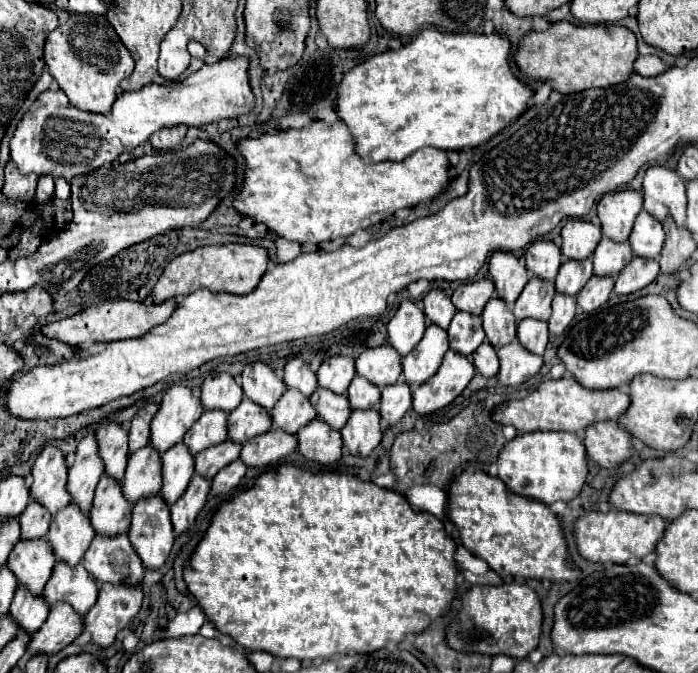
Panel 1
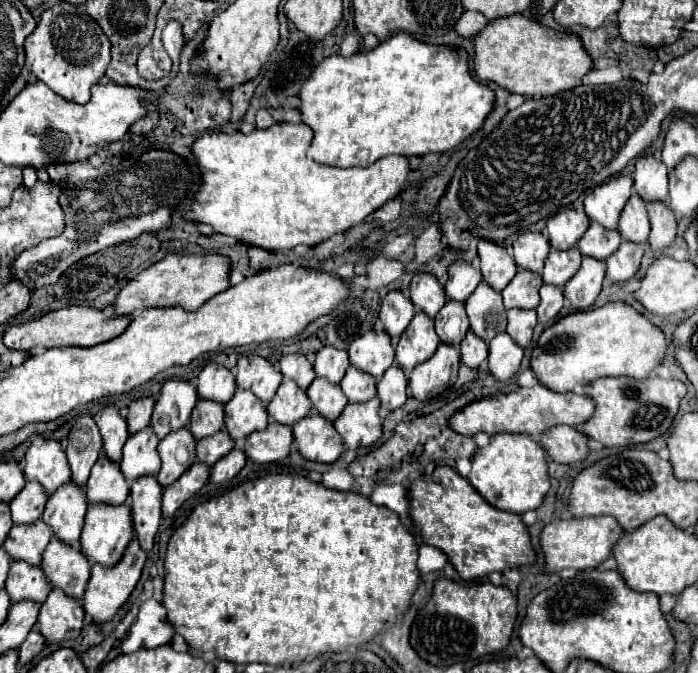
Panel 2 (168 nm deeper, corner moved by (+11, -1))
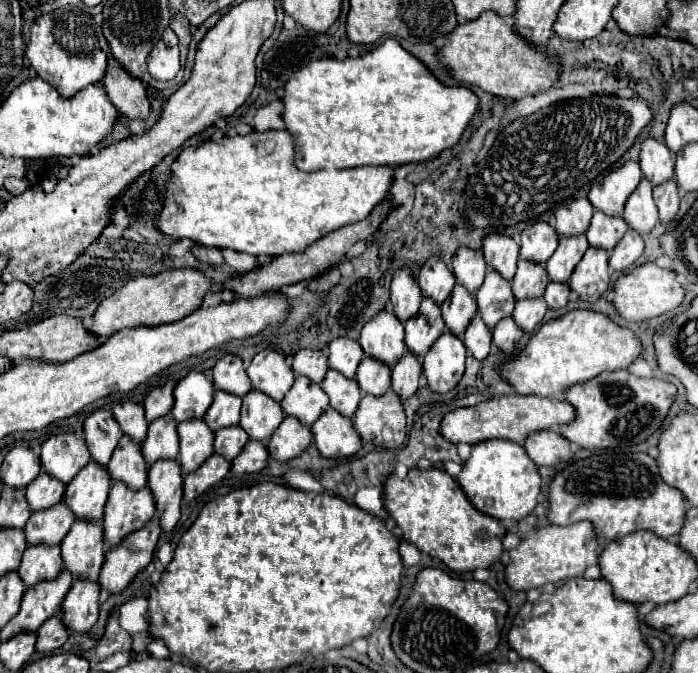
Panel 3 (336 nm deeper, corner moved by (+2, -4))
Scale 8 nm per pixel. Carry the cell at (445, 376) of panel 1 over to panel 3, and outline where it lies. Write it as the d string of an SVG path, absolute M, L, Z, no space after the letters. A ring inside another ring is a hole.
M445 331L429 349L423 359L423 373L427 385L435 391L449 391L453 389L465 371L465 345L459 337L453 337Z

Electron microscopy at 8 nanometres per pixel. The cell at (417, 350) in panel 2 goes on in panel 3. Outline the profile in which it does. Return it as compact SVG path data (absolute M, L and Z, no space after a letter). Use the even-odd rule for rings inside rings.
M423 297L417 317L405 321L405 345L415 355L423 357L435 339L443 333L443 329L445 323L441 321L439 305L433 299Z

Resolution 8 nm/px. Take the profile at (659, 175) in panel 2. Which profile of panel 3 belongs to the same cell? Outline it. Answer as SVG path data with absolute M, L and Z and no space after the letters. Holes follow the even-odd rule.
M647 137L641 143L641 153L639 153L639 163L641 163L641 171L645 179L649 179L653 185L673 179L675 161L671 155L673 153L669 151L669 147L663 141Z

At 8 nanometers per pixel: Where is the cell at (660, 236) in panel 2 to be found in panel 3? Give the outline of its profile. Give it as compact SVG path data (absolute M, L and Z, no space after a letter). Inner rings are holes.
M667 181L665 185L655 185L653 187L653 199L655 199L655 205L659 209L661 221L663 223L673 221L677 211L679 211L679 201L681 201L677 183L675 181Z

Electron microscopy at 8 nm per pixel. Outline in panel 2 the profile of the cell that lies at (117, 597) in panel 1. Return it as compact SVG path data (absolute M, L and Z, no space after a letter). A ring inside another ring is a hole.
M132 540L130 546L124 552L124 558L112 570L102 568L102 566L92 566L92 576L88 580L88 586L86 586L86 592L84 592L84 598L82 598L84 612L92 618L92 622L102 624L102 622L108 622L116 616L116 612L130 598L136 582L140 580L140 572L142 572L144 562L146 562L146 552L138 546L136 540Z

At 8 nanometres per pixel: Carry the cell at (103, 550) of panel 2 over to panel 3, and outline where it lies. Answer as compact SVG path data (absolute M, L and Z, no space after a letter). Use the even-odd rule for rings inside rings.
M113 481L103 515L107 547L115 547L125 535L141 529L149 519L153 519L153 513L153 495L147 487L129 491L123 481Z

